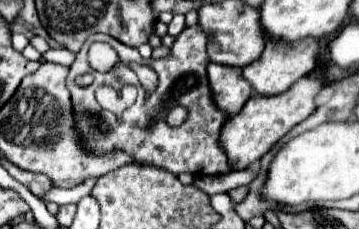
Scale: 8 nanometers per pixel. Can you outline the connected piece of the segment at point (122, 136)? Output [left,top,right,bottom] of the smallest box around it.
[66,25,230,175]

